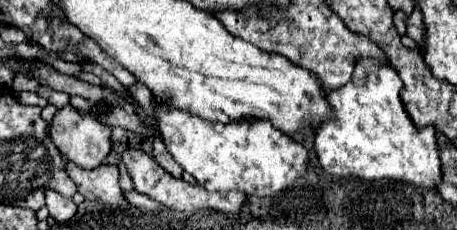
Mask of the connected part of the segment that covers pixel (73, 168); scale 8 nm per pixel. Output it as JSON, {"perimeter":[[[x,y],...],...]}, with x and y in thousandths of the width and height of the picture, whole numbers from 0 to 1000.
{"perimeter":[[[147,709],[147,761],[164,787],[173,839],[190,874],[212,874],[247,900],[282,891],[260,813],[256,717],[217,717],[212,735],[177,735],[164,709]]]}

